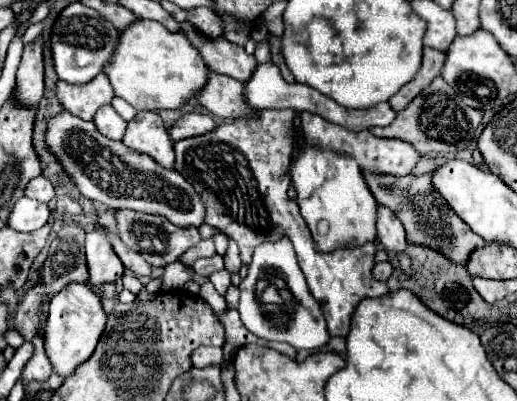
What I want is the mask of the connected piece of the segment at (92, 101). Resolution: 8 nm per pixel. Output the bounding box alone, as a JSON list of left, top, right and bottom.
[56,74,114,120]

